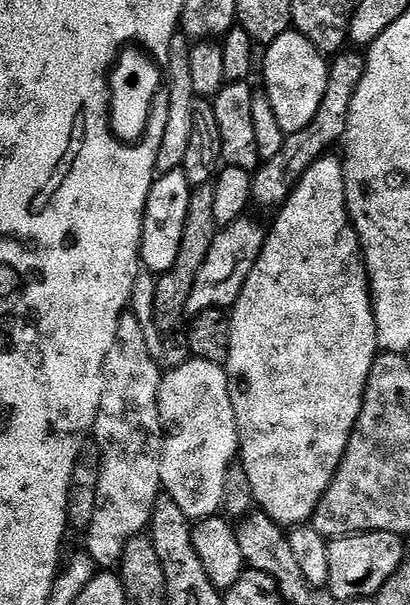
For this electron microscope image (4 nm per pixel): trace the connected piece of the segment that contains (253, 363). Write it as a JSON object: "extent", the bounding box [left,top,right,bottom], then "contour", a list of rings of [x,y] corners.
{"extent":[226,157,378,529],"contour":[[[325,157],[300,179],[292,189],[292,196],[279,208],[276,220],[267,232],[264,248],[246,281],[238,301],[230,308],[228,324],[229,343],[226,370],[228,388],[232,398],[232,408],[236,414],[236,427],[240,430],[240,449],[238,459],[244,465],[246,476],[250,481],[252,498],[255,506],[271,517],[275,523],[285,529],[296,527],[299,523],[307,524],[320,504],[320,499],[328,492],[328,487],[336,475],[338,465],[346,453],[346,445],[352,436],[354,425],[360,416],[364,404],[364,390],[372,372],[372,366],[378,354],[376,342],[376,319],[372,316],[372,297],[362,266],[362,255],[359,242],[350,230],[348,206],[344,196],[344,169],[339,158]]]}

